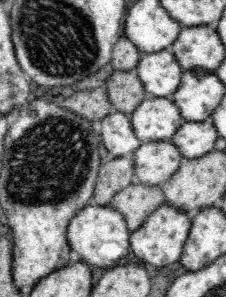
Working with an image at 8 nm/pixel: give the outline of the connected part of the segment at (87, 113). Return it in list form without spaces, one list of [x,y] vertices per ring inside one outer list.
[[[105,86],[77,91],[63,102],[65,110],[73,110],[79,116],[98,125],[105,116],[115,114],[114,106],[109,102]]]

